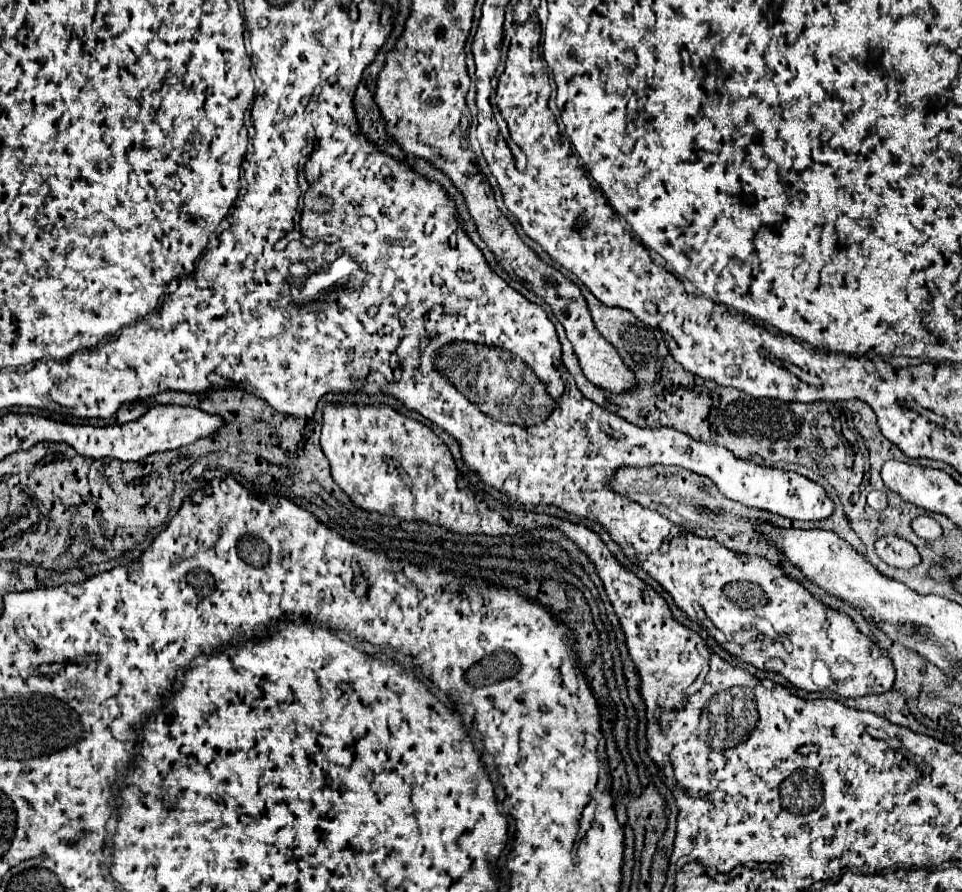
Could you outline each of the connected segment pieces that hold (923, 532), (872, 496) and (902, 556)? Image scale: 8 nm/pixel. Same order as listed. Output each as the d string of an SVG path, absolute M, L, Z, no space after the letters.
M921 515L921 517L915 519L915 533L919 537L931 541L931 539L937 539L941 535L941 527L939 527L939 523L935 519L931 519L927 515Z
M871 491L867 495L867 505L875 511L883 511L887 507L887 493L885 491Z
M895 535L877 539L875 553L879 555L881 561L885 561L891 567L899 567L899 569L913 569L921 563L921 555L917 553L915 545Z

